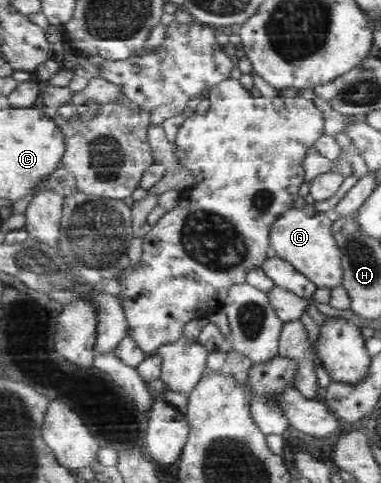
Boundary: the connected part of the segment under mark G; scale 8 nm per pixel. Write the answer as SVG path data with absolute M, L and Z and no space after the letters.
M314 205L289 209L272 226L271 247L277 257L300 270L318 288L333 290L336 286L343 285L344 281L343 253L334 236L333 225L334 221L330 221L328 215L324 211L318 211Z

